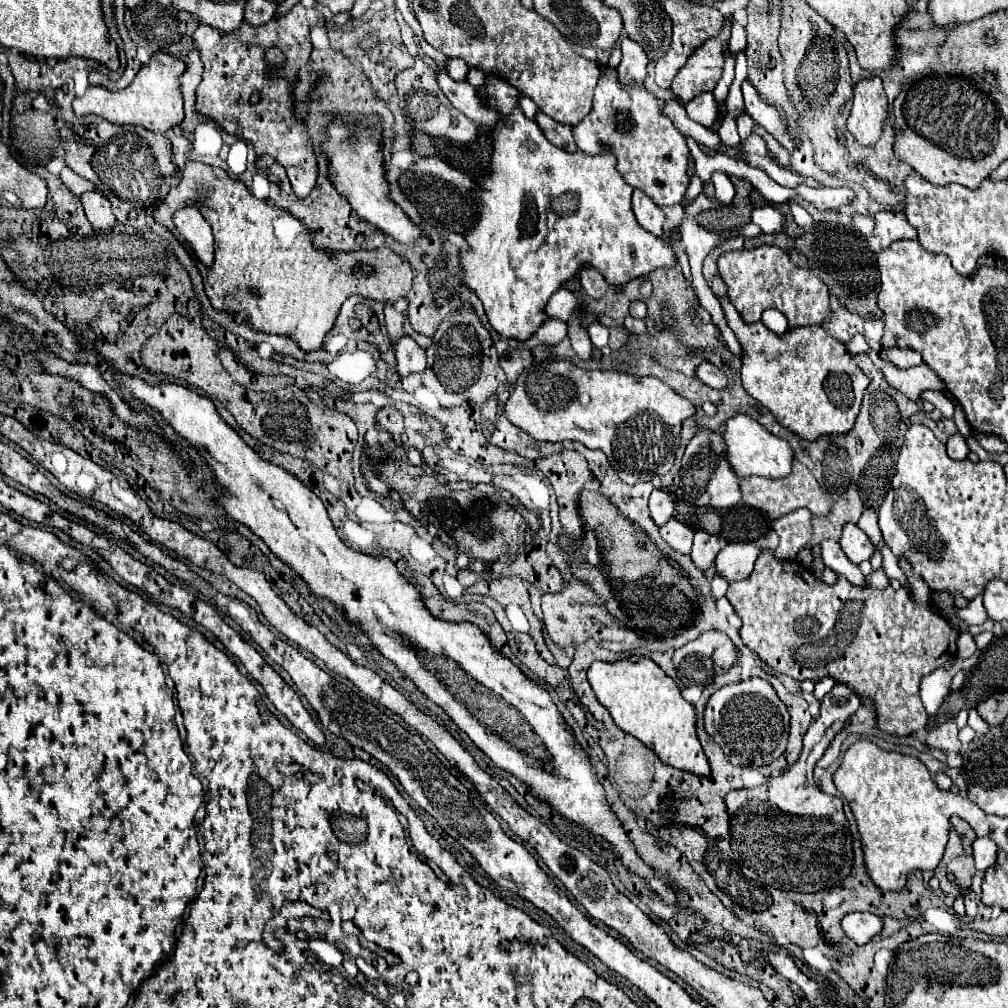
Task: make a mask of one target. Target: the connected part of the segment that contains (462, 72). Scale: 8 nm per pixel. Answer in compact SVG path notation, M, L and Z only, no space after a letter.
M448 57L448 59L446 59L446 69L448 69L448 75L450 75L454 81L464 81L464 79L466 79L468 65L466 65L462 59L452 59L452 57Z

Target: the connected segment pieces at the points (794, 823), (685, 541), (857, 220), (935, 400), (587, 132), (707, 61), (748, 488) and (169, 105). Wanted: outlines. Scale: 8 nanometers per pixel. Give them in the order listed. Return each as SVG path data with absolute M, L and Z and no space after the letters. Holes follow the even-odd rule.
M834 685L832 691L822 699L820 715L804 735L804 749L800 759L782 775L770 777L764 785L754 789L738 789L726 795L726 811L730 815L730 841L732 845L744 833L744 845L736 845L736 861L744 865L744 877L752 877L756 885L772 885L772 889L798 889L818 897L818 891L832 889L838 881L852 875L852 839L848 823L842 811L840 797L822 793L812 777L814 763L824 755L830 741L840 733L846 721L860 707L860 699L846 685ZM774 821L774 835L764 833L760 823Z
M670 519L668 523L664 523L660 527L660 535L662 539L678 553L690 553L690 547L692 547L692 529L688 525L684 525L682 521L678 519Z
M856 215L852 219L852 223L856 225L856 229L864 235L864 237L872 237L872 229L874 229L874 219L864 217L864 215Z
M930 389L930 391L924 391L924 393L922 393L922 399L930 401L936 409L940 409L946 419L952 419L952 415L954 415L954 405L946 399L946 395L944 395L942 391L932 391L932 389Z
M606 67L606 73L600 77L594 93L594 107L592 111L574 127L574 141L578 149L590 155L598 153L612 153L618 161L618 173L624 177L624 181L632 187L642 189L656 205L676 205L686 193L686 187L690 183L690 177L686 173L688 167L688 147L686 139L672 121L666 117L660 117L660 109L656 105L656 97L642 89L642 85L630 85L630 89L622 89L620 81L616 81L616 69Z
M730 23L724 25L724 31L720 33L720 37L716 37L716 41L706 41L678 71L670 89L674 91L680 103L688 103L690 99L694 99L704 91L714 91L724 67L722 45L728 39L730 39Z
M798 461L792 463L792 473L786 475L784 479L760 479L760 477L748 477L740 479L740 491L742 491L742 501L748 507L754 507L762 513L766 513L770 519L784 517L800 507L810 509L814 517L826 517L832 511L832 499L824 491L824 487L816 481L816 477L810 473L810 469Z
M154 53L148 65L142 65L136 73L134 81L120 91L108 91L104 87L88 87L82 97L76 97L72 101L72 109L76 117L84 115L96 115L116 125L140 125L154 133L166 133L168 129L176 127L184 119L182 111L182 95L180 95L180 83L178 77L186 69L184 61L176 59L168 53Z

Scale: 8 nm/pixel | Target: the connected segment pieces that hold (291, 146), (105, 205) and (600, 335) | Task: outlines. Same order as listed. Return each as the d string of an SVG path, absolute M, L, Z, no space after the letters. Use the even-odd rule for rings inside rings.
M294 5L286 15L252 27L242 23L232 33L216 33L208 25L200 25L192 33L192 43L200 51L204 63L202 81L196 87L196 111L216 121L224 131L236 135L254 147L256 157L276 159L288 173L296 195L306 197L318 177L318 161L306 127L296 117L292 91L298 83L300 63L308 63L312 53L310 29L324 25L324 15L316 7ZM268 47L280 47L286 55L282 71L270 71L264 61Z
M88 191L80 197L80 201L82 201L84 213L86 213L86 217L94 229L98 229L98 231L108 229L116 223L114 215L110 211L110 201L104 195L100 195L96 191Z
M594 321L590 323L588 327L588 335L590 335L590 341L596 349L602 349L608 345L608 329L600 323L600 321Z

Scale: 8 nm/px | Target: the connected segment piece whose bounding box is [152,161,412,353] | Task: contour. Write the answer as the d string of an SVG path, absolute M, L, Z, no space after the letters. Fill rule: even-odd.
M188 161L184 169L184 177L176 189L170 189L164 201L152 211L154 221L160 225L172 225L172 213L186 205L196 205L204 219L210 224L214 237L214 265L212 269L204 269L198 265L198 271L204 279L204 293L208 295L212 307L216 311L226 313L246 313L246 323L250 329L290 337L298 343L304 353L318 351L322 347L324 335L332 329L340 305L350 295L360 295L366 299L374 299L380 303L394 303L400 297L406 297L412 287L412 269L410 263L394 253L388 247L376 250L358 249L352 253L330 253L316 249L308 241L308 229L300 225L294 217L288 217L282 209L274 209L272 203L256 199L242 181L232 179L226 171L218 167L210 167L198 161ZM370 265L374 269L372 275L354 273L356 267Z

